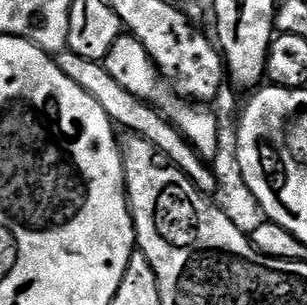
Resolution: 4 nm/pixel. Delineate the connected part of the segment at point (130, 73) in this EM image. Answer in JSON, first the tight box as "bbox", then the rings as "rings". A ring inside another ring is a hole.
{"bbox":[102,35,220,159],"rings":[[[122,35],[116,39],[114,47],[110,47],[102,64],[106,67],[106,71],[110,71],[110,76],[116,82],[122,83],[122,87],[126,87],[126,91],[130,91],[130,95],[138,95],[143,101],[149,102],[159,109],[171,121],[173,127],[193,145],[201,157],[212,159],[216,153],[216,148],[220,145],[219,119],[208,110],[211,108],[207,104],[176,96],[170,90],[168,82],[160,76],[160,71],[150,59],[146,47],[142,47],[142,43],[138,43],[136,37]]]}

